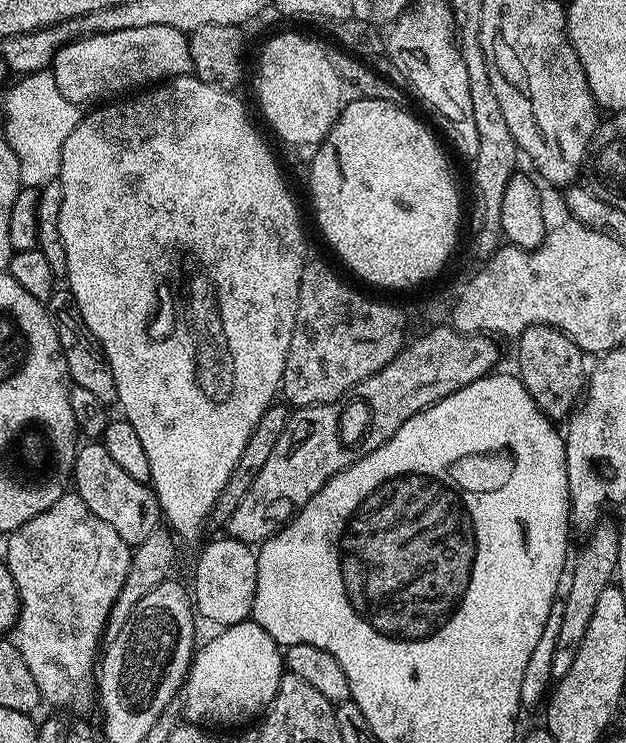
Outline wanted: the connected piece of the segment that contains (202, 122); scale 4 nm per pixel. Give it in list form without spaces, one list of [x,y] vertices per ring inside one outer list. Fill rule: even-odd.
[[[189,74],[157,83],[119,102],[101,103],[89,111],[92,112],[89,116],[88,113],[81,115],[78,126],[70,130],[70,138],[66,138],[66,146],[62,146],[62,166],[58,177],[62,186],[62,210],[58,214],[55,232],[62,238],[66,250],[67,291],[114,374],[114,386],[118,386],[116,404],[124,411],[121,412],[123,419],[134,426],[146,450],[152,479],[150,487],[160,504],[163,523],[181,541],[199,538],[204,520],[206,524],[211,517],[212,507],[226,482],[230,482],[230,474],[234,474],[234,466],[238,466],[238,458],[242,458],[250,434],[254,434],[254,426],[258,426],[262,414],[266,414],[281,391],[286,354],[290,350],[290,338],[294,338],[294,322],[298,314],[298,286],[306,263],[304,228],[300,225],[296,200],[267,142],[256,133],[243,102],[236,94],[232,90],[215,88],[213,84]]]

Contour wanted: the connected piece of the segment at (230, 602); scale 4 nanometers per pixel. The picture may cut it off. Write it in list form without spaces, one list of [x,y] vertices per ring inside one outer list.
[[[223,538],[212,540],[200,552],[196,560],[196,577],[190,584],[190,596],[194,601],[195,611],[204,620],[216,626],[241,624],[252,615],[254,590],[258,586],[257,549],[253,545]]]

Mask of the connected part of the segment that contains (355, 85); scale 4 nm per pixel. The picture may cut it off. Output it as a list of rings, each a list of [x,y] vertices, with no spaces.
[[[284,32],[281,36],[270,37],[260,52],[260,61],[256,64],[256,96],[260,99],[260,112],[265,122],[288,144],[308,149],[318,146],[330,134],[342,110],[346,110],[350,102],[381,100],[391,104],[405,103],[403,94],[386,77],[367,68],[363,59],[345,52],[339,46],[328,44],[311,40],[308,36],[299,36],[296,32]]]

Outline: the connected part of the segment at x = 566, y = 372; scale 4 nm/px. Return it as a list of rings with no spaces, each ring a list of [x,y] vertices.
[[[535,324],[522,330],[515,344],[516,364],[520,367],[518,375],[530,398],[534,398],[536,405],[548,415],[549,420],[567,421],[576,411],[586,391],[586,353],[566,333],[545,324]]]

